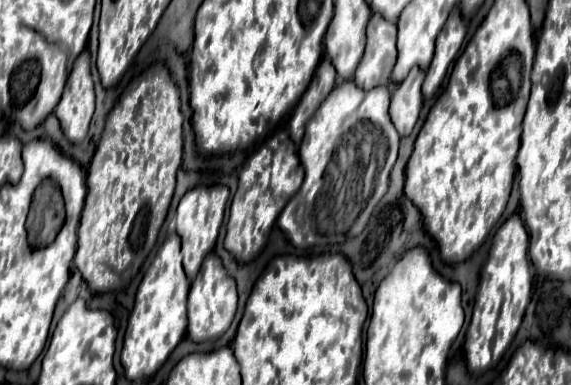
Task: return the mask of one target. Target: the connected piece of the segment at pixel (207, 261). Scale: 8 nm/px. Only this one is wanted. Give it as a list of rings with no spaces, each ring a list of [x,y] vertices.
[[[209,253],[203,259],[203,265],[197,273],[197,277],[191,283],[189,297],[187,297],[187,337],[191,341],[205,341],[205,339],[217,339],[227,331],[227,327],[233,321],[233,315],[237,311],[237,289],[235,279],[231,279],[221,263],[221,259],[215,253]]]

